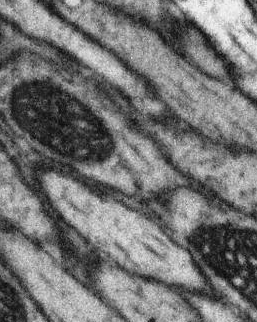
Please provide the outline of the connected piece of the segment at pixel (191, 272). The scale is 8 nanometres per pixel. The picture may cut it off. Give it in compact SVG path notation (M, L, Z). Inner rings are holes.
M58 171L44 173L42 185L52 205L58 209L58 213L74 229L78 229L86 237L86 241L94 245L96 251L108 255L120 269L126 269L128 273L134 273L147 280L160 282L169 288L181 288L186 292L200 293L206 287L208 289L206 293L210 297L216 297L214 291L208 287L206 277L194 265L190 253L178 247L174 241L170 241L162 233L162 229L150 219L146 219L144 215L138 215L136 211L124 207L112 197L96 193L92 187L84 185L82 181L76 181L74 177L62 175Z

